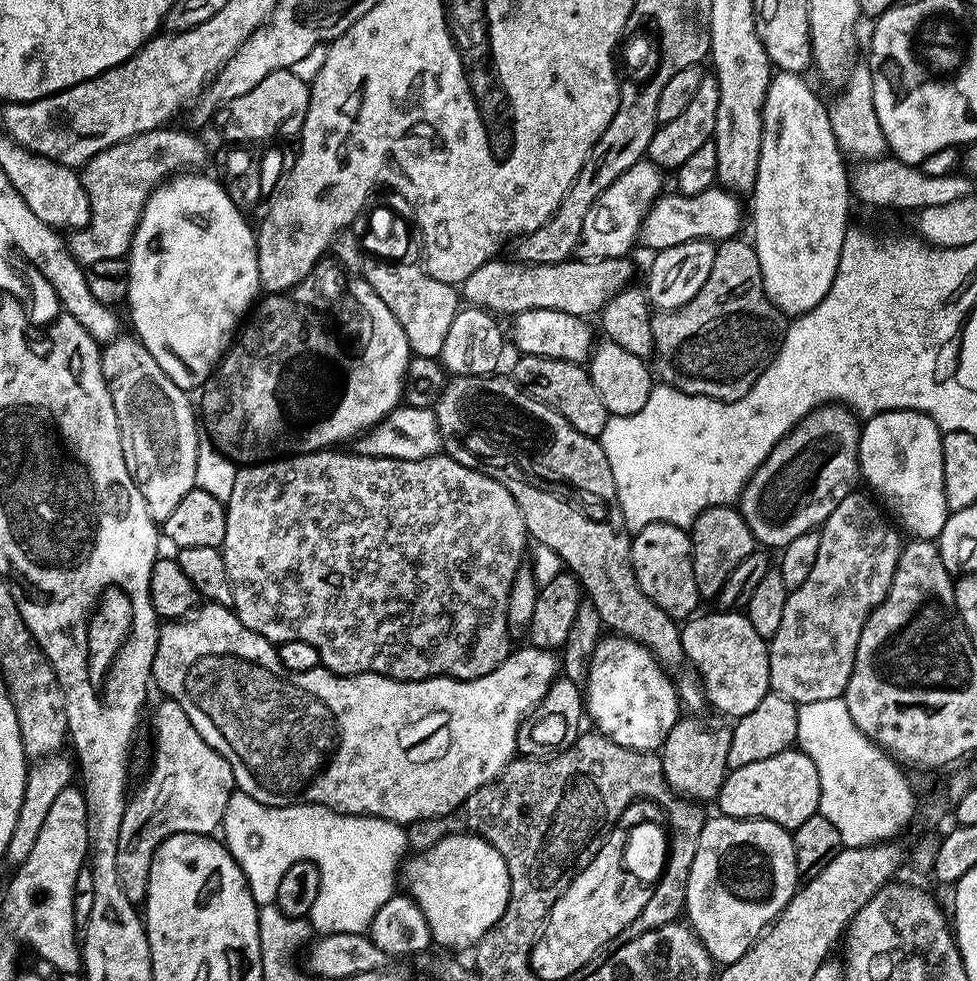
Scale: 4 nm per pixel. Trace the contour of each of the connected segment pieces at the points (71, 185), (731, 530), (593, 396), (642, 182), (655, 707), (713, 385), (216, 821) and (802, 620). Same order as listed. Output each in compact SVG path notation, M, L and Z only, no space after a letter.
M27 152L24 166L18 164L16 158L16 172L6 170L6 178L18 190L22 202L30 206L35 217L40 219L55 230L75 230L85 228L92 221L92 203L88 200L88 191L84 189L83 179L78 175L77 169L67 168L44 156L38 156L34 152Z
M727 504L707 508L702 514L698 514L698 518L692 523L690 535L694 582L704 598L715 598L722 586L726 586L726 578L734 574L734 566L738 566L742 558L758 548L754 534L750 526L746 526L739 507Z
M521 355L519 359L510 372L511 379L516 381L519 388L546 407L552 407L582 434L603 437L610 413L606 410L598 390L594 390L594 382L588 376L588 369L584 364L571 364L545 356Z
M639 160L622 178L614 178L610 186L590 206L590 214L586 214L586 222L582 222L582 234L578 256L581 260L605 260L606 258L627 257L632 247L637 247L640 224L644 216L652 208L654 201L662 195L660 187L664 184L665 173L657 168L651 160Z
M601 635L590 658L586 685L586 716L589 721L592 719L596 723L593 724L595 731L618 742L618 746L626 746L635 752L656 752L664 745L664 739L676 724L676 708L678 709L676 686L648 649L625 636Z
M740 239L721 240L716 244L710 276L690 302L672 311L657 311L652 316L655 375L659 383L669 384L687 396L705 396L729 402L742 398L768 369L780 347L782 334L788 331L789 321L782 318L782 313L773 306L764 289L762 266L758 266L755 247L747 239Z
M164 698L157 706L156 713L152 716L152 732L156 735L156 753L152 756L152 769L144 780L144 785L136 792L136 797L127 801L124 817L122 818L122 830L118 834L118 878L122 882L122 890L126 892L126 898L134 902L143 901L148 895L148 871L152 855L166 838L170 838L179 832L189 832L199 836L207 836L215 833L223 825L226 814L226 802L230 802L233 791L236 788L236 779L230 770L230 762L222 758L211 748L194 730L190 718L186 718L186 710L178 706L178 702Z
M853 490L842 502L838 503L838 506L835 506L833 512L819 526L820 542L818 544L818 558L814 561L814 567L810 570L810 575L806 578L806 582L802 582L802 586L789 591L788 601L786 601L785 609L782 611L782 622L779 623L778 632L768 641L768 657L770 658L769 689L777 692L782 698L790 698L797 706L809 704L810 702L823 702L826 698L843 697L846 686L850 682L850 674L854 670L854 654L858 650L858 638L862 634L862 626L866 626L870 614L884 601L892 585L894 570L900 561L900 549L902 547L902 539L900 540L901 533L895 527L892 529L888 525L889 517L882 511L881 505L871 495L868 496L863 496L860 490Z

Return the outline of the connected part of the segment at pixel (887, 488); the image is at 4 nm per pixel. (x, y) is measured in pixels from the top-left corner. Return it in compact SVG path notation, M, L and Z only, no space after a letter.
M880 412L860 429L859 475L863 482L865 480L873 488L871 491L877 497L885 496L885 500L882 500L883 507L893 517L896 515L900 519L899 527L905 533L908 531L909 537L917 540L935 541L950 514L942 478L941 435L936 423L922 412Z

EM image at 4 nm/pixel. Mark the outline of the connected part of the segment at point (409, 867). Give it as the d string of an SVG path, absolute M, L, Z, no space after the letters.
M450 834L411 858L403 861L402 884L422 910L433 941L444 950L471 949L502 918L508 905L510 878L502 854L481 836Z

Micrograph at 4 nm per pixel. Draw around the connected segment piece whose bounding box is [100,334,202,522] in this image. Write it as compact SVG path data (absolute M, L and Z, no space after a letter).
M120 334L105 343L100 365L110 390L110 402L114 402L114 414L118 414L122 458L126 458L126 466L146 502L146 510L150 510L150 518L163 522L189 490L196 487L195 466L202 432L193 401L192 404L188 401L185 389L170 382L162 366L154 362L154 354L135 335Z

